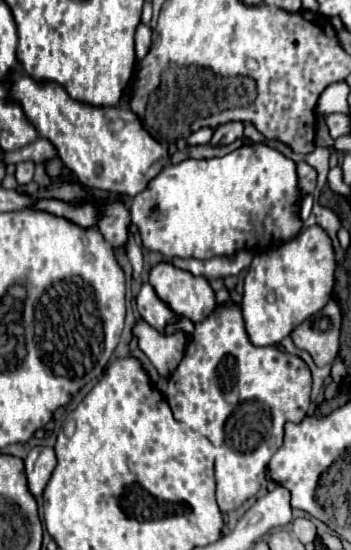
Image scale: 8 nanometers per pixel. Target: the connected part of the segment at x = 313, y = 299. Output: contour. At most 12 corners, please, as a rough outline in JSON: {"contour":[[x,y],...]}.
{"contour":[[321,226],[255,254],[241,302],[251,342],[279,344],[331,300]]}

